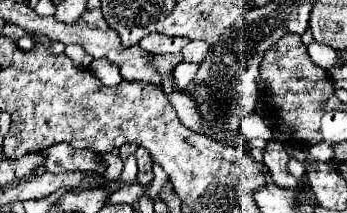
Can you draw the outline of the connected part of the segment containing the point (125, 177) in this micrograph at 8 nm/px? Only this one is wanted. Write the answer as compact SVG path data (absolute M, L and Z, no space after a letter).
M129 155L129 157L125 159L125 167L123 167L121 179L119 179L117 183L109 183L107 189L109 189L109 191L115 191L115 189L119 189L119 187L125 185L125 183L135 183L135 175L137 175L137 159L135 159L135 155Z

